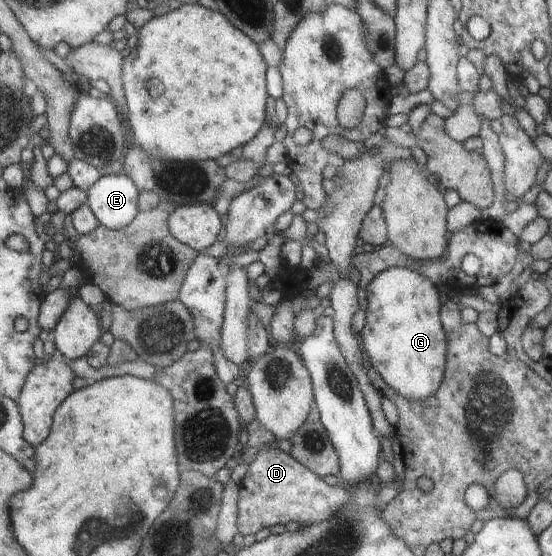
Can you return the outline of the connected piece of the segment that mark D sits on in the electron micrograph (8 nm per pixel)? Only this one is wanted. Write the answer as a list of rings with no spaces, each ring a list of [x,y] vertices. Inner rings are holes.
[[[268,445],[263,447],[253,458],[249,459],[249,467],[245,479],[239,483],[237,505],[238,519],[237,530],[241,535],[259,535],[261,529],[270,527],[283,527],[288,523],[298,523],[304,526],[314,526],[331,519],[351,503],[351,492],[344,485],[335,486],[335,483],[325,483],[321,476],[315,475],[305,465],[298,463],[289,453],[283,452],[283,447]]]

